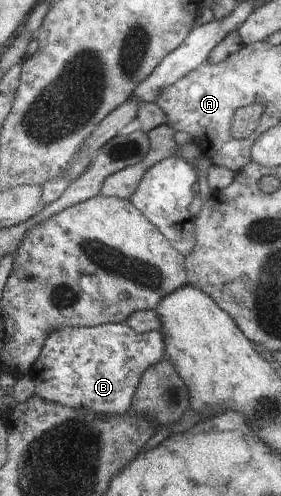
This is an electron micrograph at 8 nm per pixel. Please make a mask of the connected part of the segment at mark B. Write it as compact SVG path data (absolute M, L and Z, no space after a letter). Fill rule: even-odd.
M126 322L93 327L58 327L46 337L40 356L28 373L34 380L35 394L44 400L94 410L96 414L124 414L126 410L131 410L141 374L150 365L166 358L165 354L165 337L161 331L139 333Z

